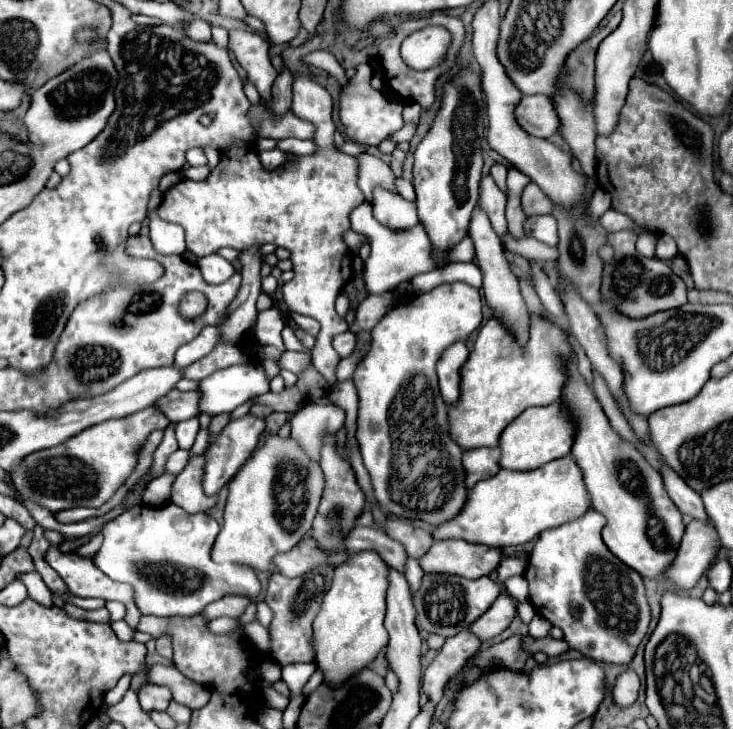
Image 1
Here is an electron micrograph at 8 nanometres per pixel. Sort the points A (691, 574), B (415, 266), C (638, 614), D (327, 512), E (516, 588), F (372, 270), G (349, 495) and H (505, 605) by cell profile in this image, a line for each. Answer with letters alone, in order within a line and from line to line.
A
B F
C
D G
E
H

